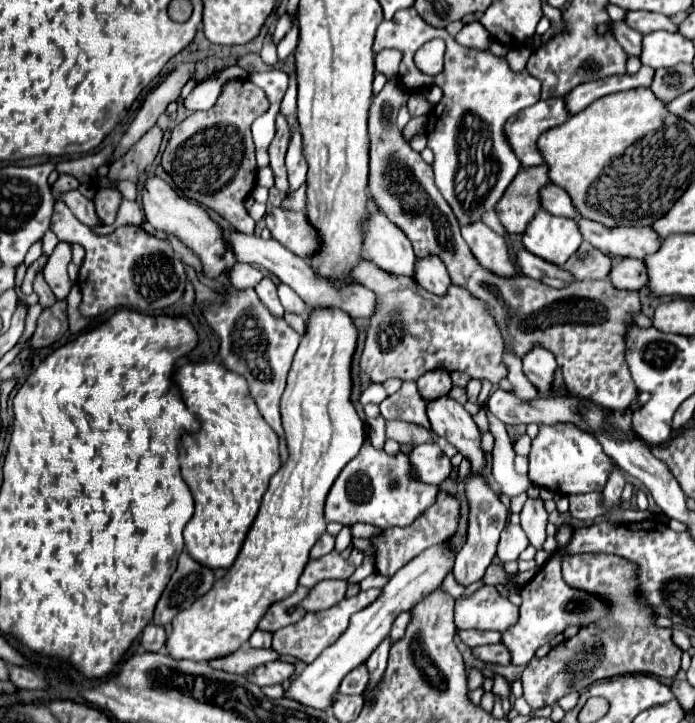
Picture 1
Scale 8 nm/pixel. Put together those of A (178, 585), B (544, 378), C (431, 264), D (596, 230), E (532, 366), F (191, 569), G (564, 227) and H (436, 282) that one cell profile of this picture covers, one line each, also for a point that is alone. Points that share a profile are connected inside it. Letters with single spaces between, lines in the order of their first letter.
A F
B E
C H
D
G

